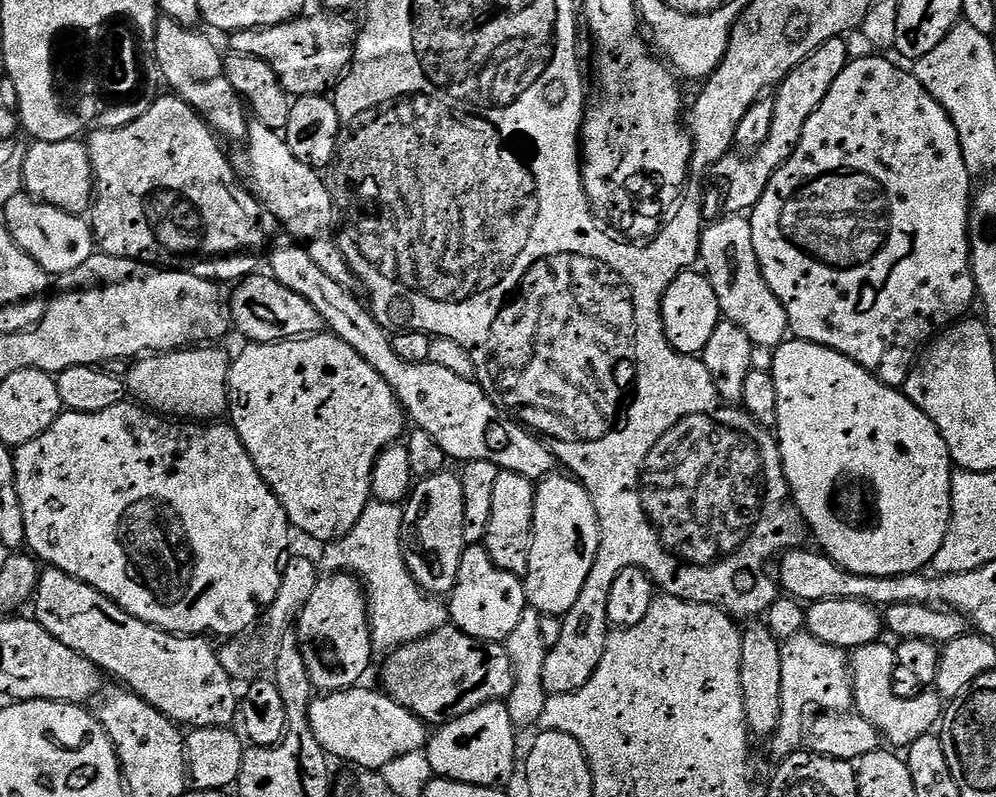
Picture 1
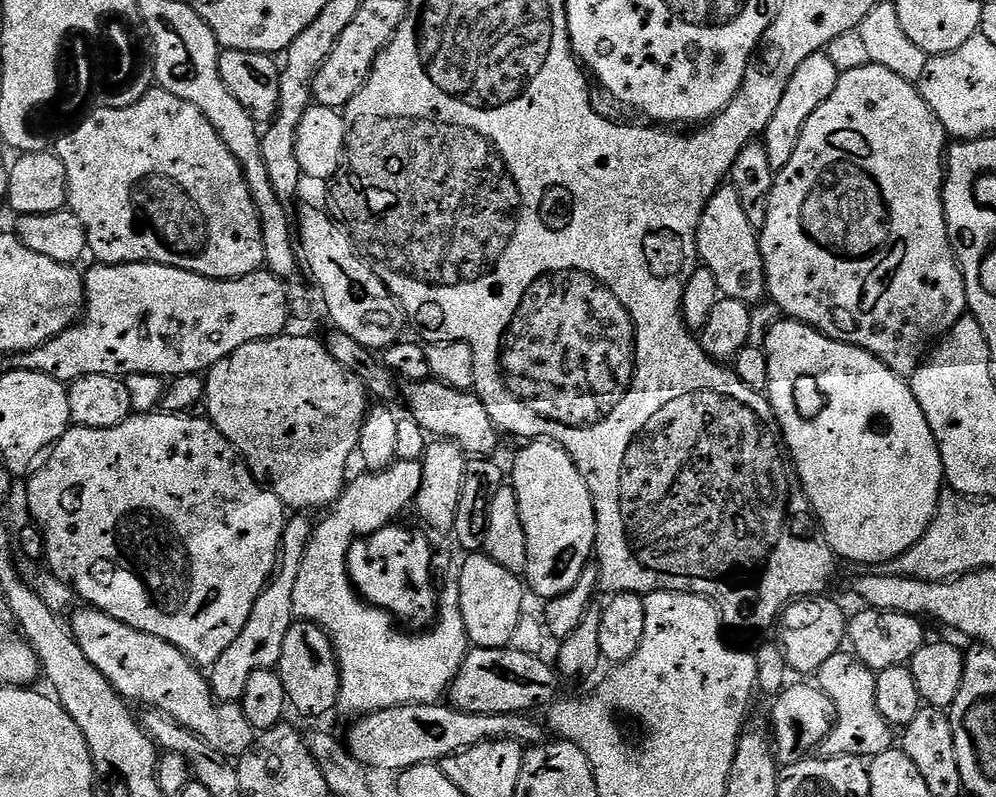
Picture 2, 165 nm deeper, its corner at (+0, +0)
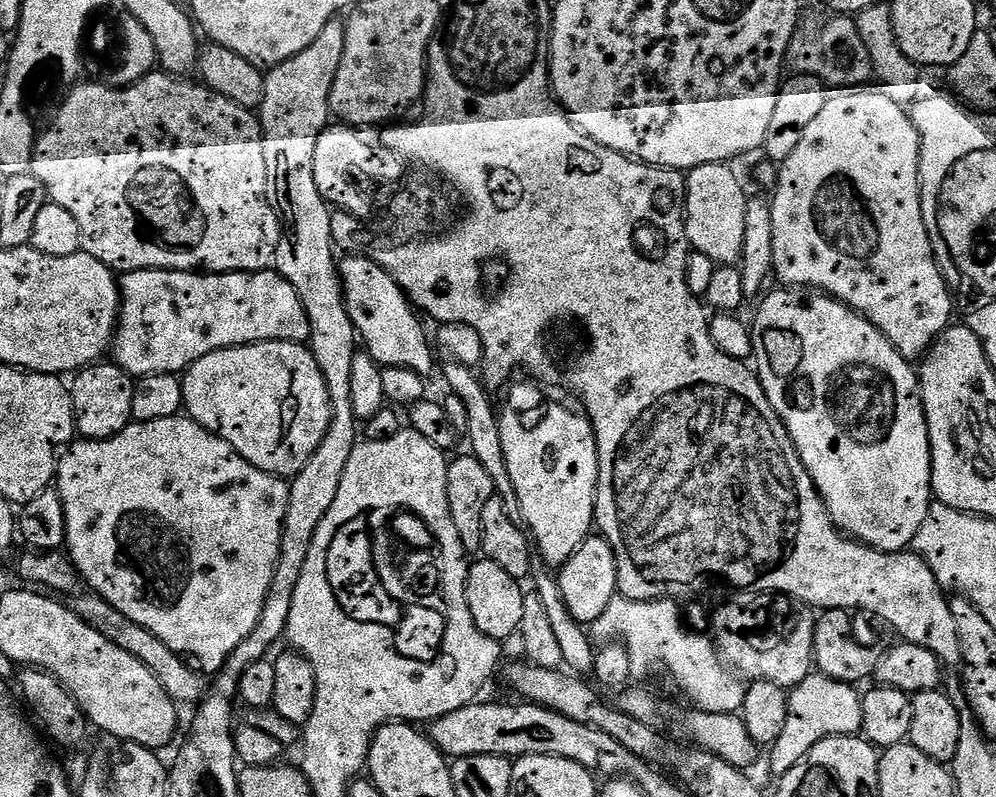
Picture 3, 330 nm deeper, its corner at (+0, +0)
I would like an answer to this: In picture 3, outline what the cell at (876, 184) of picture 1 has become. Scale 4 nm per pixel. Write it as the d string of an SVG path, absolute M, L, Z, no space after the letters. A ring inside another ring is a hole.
M883 87L864 88L832 88L825 95L822 110L814 117L814 122L806 126L806 134L802 134L802 142L790 158L786 158L779 165L774 191L776 197L771 197L772 221L774 222L774 262L772 271L775 279L780 279L784 286L801 284L804 290L819 290L833 300L847 304L859 316L864 316L879 330L887 340L899 350L910 362L916 362L932 347L937 336L949 327L954 316L954 297L948 287L940 267L936 261L936 254L932 250L932 243L926 230L926 222L922 218L922 202L920 201L920 135L914 126L911 115L895 100L895 95L889 94Z

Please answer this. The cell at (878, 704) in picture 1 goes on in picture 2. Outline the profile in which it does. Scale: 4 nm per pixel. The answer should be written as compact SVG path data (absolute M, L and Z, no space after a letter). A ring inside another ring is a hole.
M838 651L834 658L826 658L826 662L822 662L818 673L818 687L831 698L836 707L836 724L818 749L821 757L871 758L893 747L893 725L888 724L882 714L878 714L878 702L874 698L876 673L857 660L851 651Z

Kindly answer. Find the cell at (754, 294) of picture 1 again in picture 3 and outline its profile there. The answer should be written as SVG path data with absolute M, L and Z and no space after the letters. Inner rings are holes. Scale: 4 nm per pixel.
M727 163L707 164L687 173L688 194L684 202L688 243L693 249L718 266L732 266L742 254L742 238L746 238L746 210L749 193L744 193L736 172Z

